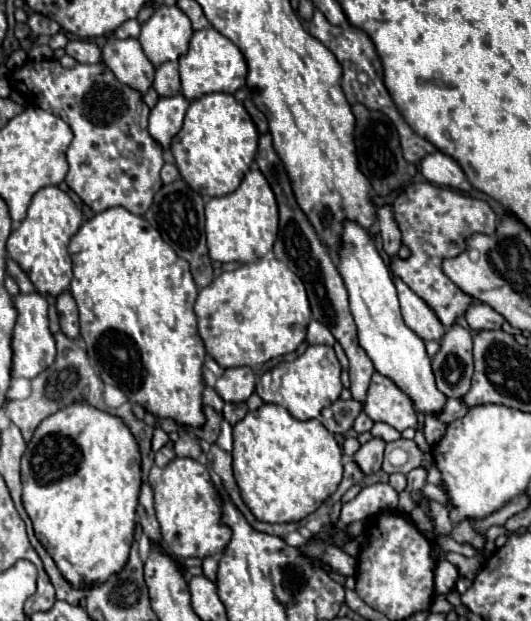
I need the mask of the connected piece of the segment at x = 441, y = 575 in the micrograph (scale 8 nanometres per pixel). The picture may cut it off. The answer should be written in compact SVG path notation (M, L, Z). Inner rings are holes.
M440 560L436 566L436 578L434 578L434 588L436 594L446 594L454 588L458 580L458 572L450 570L450 562L448 560Z

